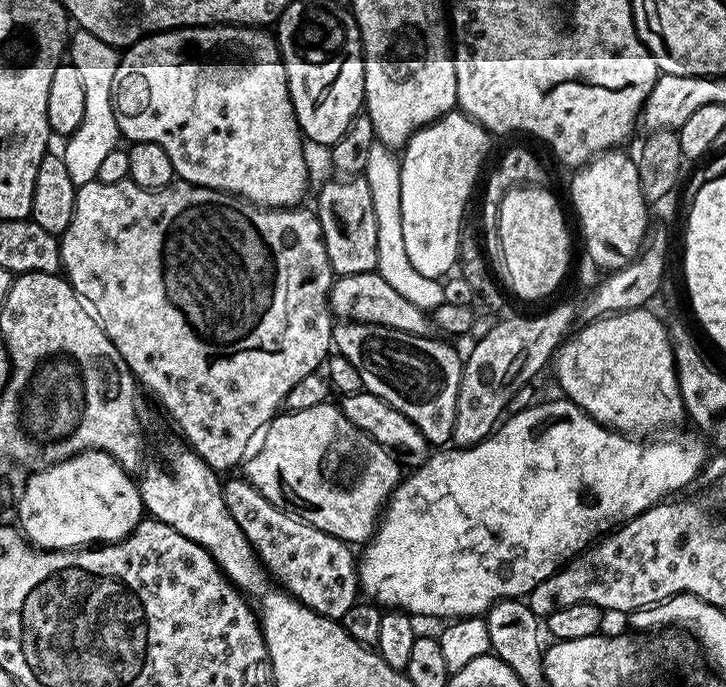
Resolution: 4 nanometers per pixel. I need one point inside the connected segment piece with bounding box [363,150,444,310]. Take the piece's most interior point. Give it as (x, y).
(382, 170)

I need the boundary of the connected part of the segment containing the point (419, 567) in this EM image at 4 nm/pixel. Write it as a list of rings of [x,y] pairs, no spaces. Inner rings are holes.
[[[567,398],[559,399],[548,400],[545,404],[534,402],[526,410],[511,413],[487,440],[472,448],[452,446],[447,450],[433,451],[425,464],[409,471],[401,479],[400,485],[392,492],[392,499],[388,501],[379,524],[376,525],[376,532],[371,540],[363,545],[364,553],[359,553],[358,556],[360,587],[369,601],[379,604],[381,609],[400,609],[401,612],[409,613],[416,618],[419,616],[479,617],[487,613],[488,609],[499,600],[527,597],[528,593],[534,590],[534,586],[538,586],[538,582],[546,582],[550,574],[564,567],[569,560],[576,559],[593,542],[599,541],[605,534],[619,528],[621,524],[628,523],[629,520],[642,514],[647,508],[653,508],[665,498],[683,493],[680,491],[687,484],[694,483],[696,475],[704,468],[704,459],[707,458],[708,452],[704,449],[703,442],[696,436],[684,436],[681,440],[652,438],[647,441],[649,444],[639,444],[641,441],[631,435],[605,428],[588,416],[574,401]]]

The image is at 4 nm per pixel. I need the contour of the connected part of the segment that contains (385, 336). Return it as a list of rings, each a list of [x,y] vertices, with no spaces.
[[[353,322],[337,323],[332,330],[335,351],[341,356],[350,358],[350,363],[358,369],[358,374],[362,374],[363,391],[373,392],[378,398],[390,402],[394,410],[406,414],[406,418],[410,418],[410,422],[414,422],[414,426],[422,430],[429,445],[444,446],[452,439],[454,414],[458,406],[458,386],[464,365],[462,356],[459,356],[450,345],[436,339],[432,336],[403,333],[402,330],[387,328],[384,325]]]

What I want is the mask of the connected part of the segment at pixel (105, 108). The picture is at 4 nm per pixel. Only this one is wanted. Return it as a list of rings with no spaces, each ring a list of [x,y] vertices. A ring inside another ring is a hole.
[[[73,31],[70,36],[70,62],[78,66],[78,74],[82,78],[82,87],[86,89],[86,114],[82,118],[82,126],[67,137],[68,144],[62,149],[66,162],[66,170],[70,173],[70,182],[78,186],[96,179],[102,161],[121,143],[120,127],[112,109],[112,87],[114,74],[120,65],[121,53],[112,48],[102,38],[94,38],[94,34]]]

